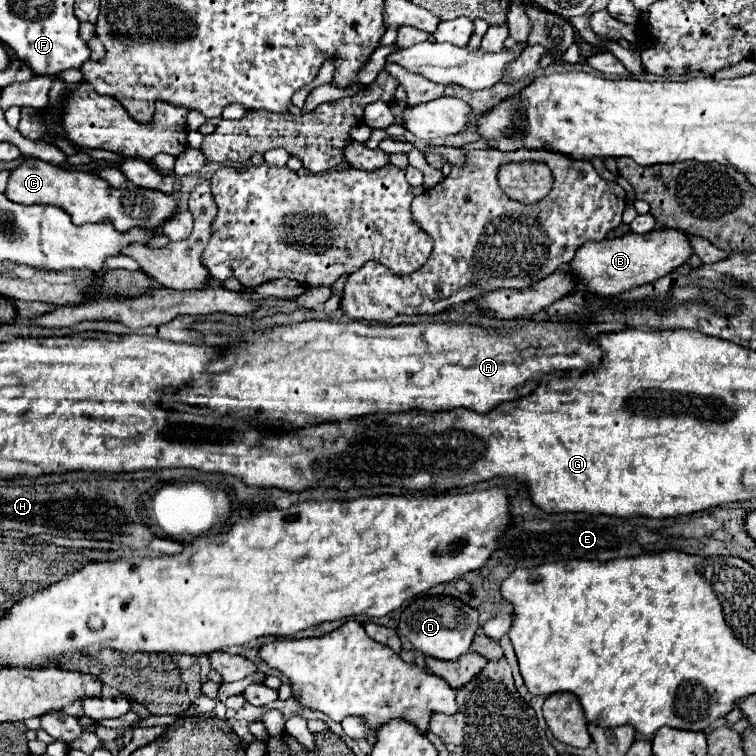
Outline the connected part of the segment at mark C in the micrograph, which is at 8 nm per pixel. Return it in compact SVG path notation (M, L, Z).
M26 158L18 168L10 172L6 198L18 204L50 204L64 208L74 224L88 224L88 222L102 222L110 220L118 232L126 232L134 226L138 228L158 228L162 230L162 222L170 218L176 210L176 202L160 192L148 190L134 184L126 184L124 188L110 188L110 184L94 174L78 172L78 170L64 170L50 162L38 158Z

